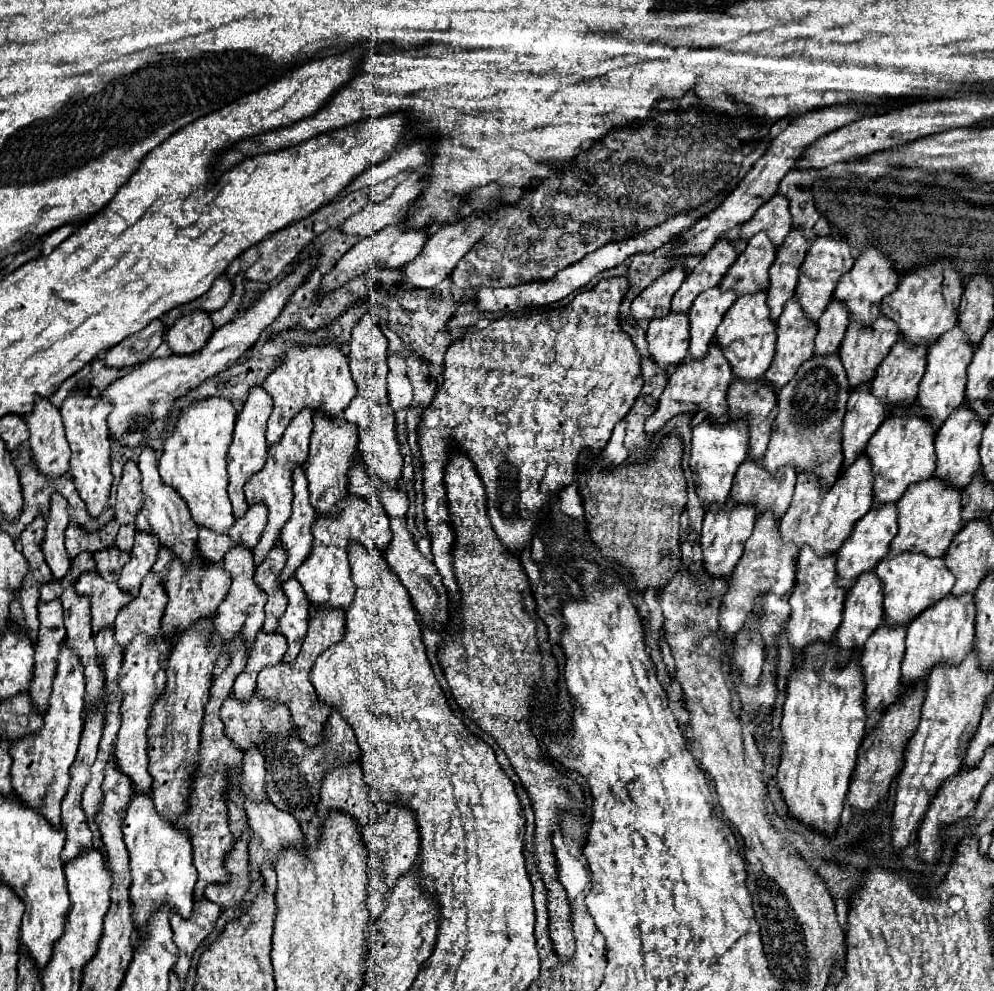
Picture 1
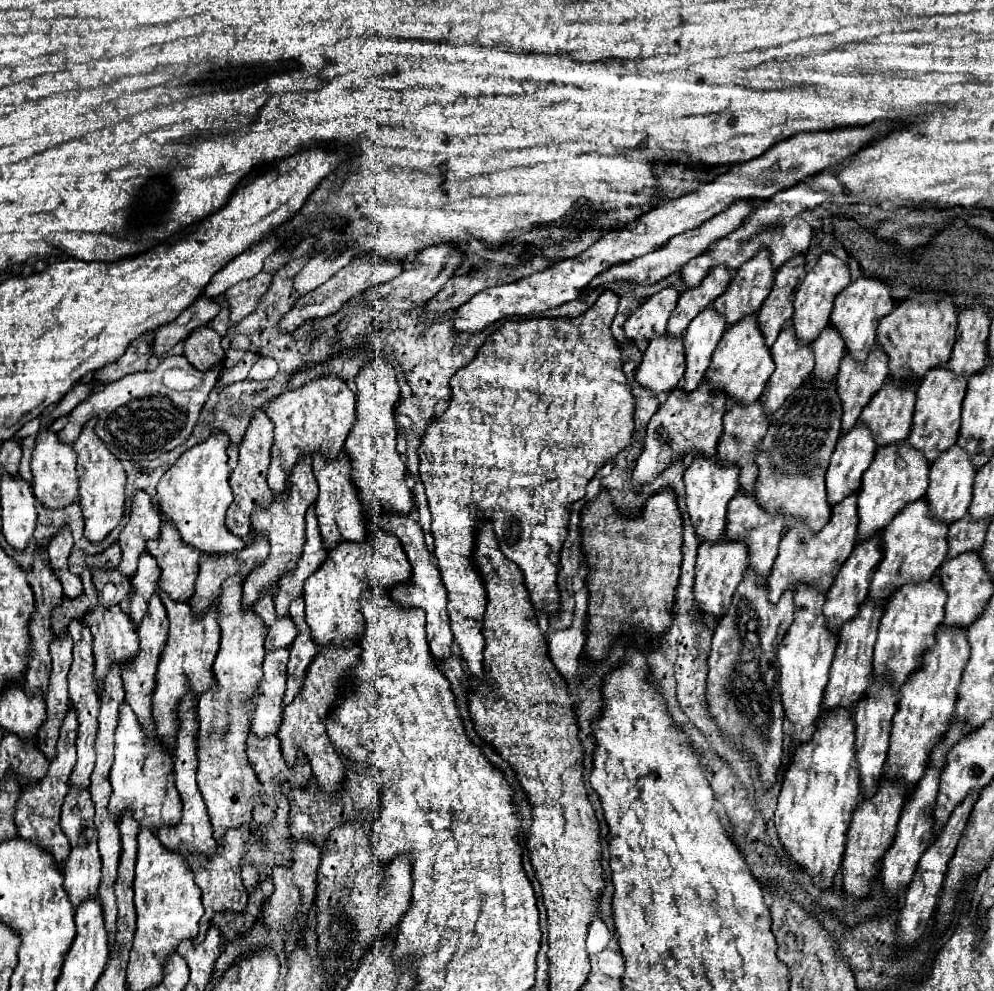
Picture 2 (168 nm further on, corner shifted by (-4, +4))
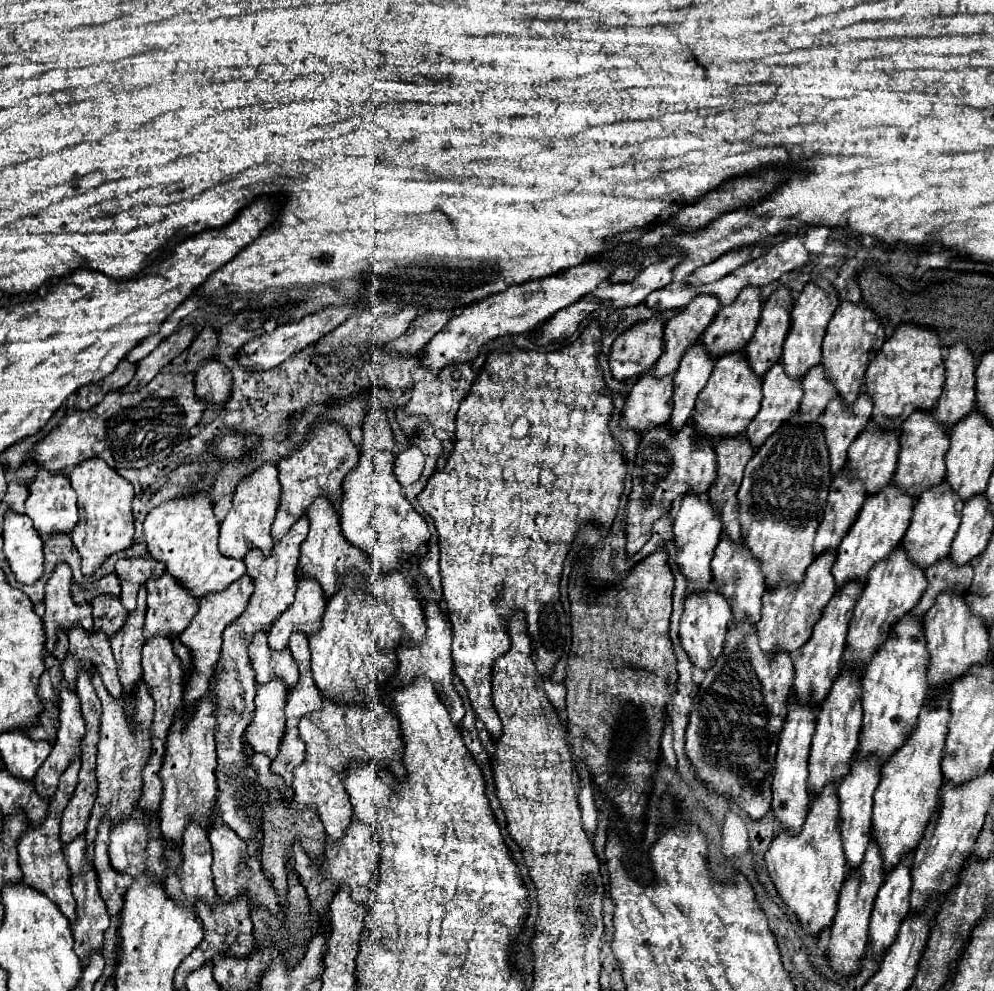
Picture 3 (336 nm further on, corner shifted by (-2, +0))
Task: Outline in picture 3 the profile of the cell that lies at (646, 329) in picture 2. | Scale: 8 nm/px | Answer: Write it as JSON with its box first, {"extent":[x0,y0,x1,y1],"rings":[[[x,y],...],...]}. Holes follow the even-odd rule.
{"extent":[609,319,663,381],"rings":[[[657,319],[633,325],[629,331],[619,335],[611,347],[609,369],[617,381],[639,379],[649,371],[663,347],[663,323]]]}

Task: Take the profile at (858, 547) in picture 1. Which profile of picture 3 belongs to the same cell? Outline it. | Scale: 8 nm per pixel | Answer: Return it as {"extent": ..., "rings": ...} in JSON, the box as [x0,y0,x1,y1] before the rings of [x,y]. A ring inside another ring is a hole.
{"extent":[793,583,863,705],"rings":[[[849,583],[841,591],[837,591],[833,595],[833,599],[829,601],[829,605],[825,607],[817,625],[813,627],[811,639],[793,657],[793,667],[795,667],[793,691],[799,691],[799,695],[815,693],[817,705],[821,705],[825,701],[835,677],[841,671],[841,655],[845,651],[845,637],[847,637],[851,615],[853,615],[853,607],[855,607],[861,591],[863,591],[863,587],[857,587],[857,583]]]}

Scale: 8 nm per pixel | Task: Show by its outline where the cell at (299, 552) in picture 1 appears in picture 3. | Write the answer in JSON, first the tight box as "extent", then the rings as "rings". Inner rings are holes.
{"extent":[269,577,325,651],"rings":[[[301,577],[295,603],[269,629],[269,647],[273,651],[287,649],[289,637],[295,629],[311,635],[311,631],[319,627],[319,615],[323,615],[323,607],[325,599],[319,583],[315,583],[315,579]]]}

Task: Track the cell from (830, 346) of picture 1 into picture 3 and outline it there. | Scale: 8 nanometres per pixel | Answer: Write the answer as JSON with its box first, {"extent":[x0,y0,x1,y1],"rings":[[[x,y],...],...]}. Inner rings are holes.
{"extent":[801,365,835,423],"rings":[[[823,365],[813,367],[801,381],[803,399],[801,399],[801,413],[803,423],[815,423],[819,415],[827,409],[827,403],[835,397],[835,387],[825,379]]]}

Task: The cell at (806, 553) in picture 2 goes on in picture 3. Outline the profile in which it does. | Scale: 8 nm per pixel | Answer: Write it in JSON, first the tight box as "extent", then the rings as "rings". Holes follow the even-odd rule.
{"extent":[757,555,835,655],"rings":[[[819,555],[805,571],[805,581],[799,587],[787,587],[779,585],[773,591],[765,591],[763,595],[763,607],[761,607],[761,621],[757,623],[757,635],[759,635],[759,647],[765,651],[765,655],[773,655],[775,651],[795,653],[801,649],[813,631],[813,625],[819,621],[825,605],[835,595],[835,583],[831,575],[831,567],[835,563],[835,555]]]}

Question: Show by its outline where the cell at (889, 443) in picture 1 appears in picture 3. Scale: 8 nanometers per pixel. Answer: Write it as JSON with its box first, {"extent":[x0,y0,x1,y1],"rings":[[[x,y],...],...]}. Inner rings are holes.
{"extent":[833,483,913,591],"rings":[[[889,483],[883,491],[879,491],[877,495],[869,495],[865,499],[865,505],[857,517],[857,521],[853,523],[853,527],[849,529],[849,533],[843,537],[839,551],[837,551],[837,559],[833,563],[833,579],[837,585],[837,591],[843,589],[843,585],[855,581],[855,583],[865,583],[869,569],[887,559],[887,555],[891,555],[891,551],[895,551],[895,547],[899,547],[909,521],[911,521],[911,513],[913,513],[913,499],[905,493],[901,493],[893,483]]]}

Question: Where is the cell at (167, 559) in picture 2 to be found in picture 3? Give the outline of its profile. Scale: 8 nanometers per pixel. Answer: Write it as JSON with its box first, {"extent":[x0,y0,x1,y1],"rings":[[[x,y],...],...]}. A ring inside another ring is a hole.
{"extent":[143,573,199,639],"rings":[[[169,573],[159,579],[151,579],[147,585],[147,615],[143,635],[151,639],[153,635],[181,635],[187,623],[199,611],[199,603],[185,591]]]}

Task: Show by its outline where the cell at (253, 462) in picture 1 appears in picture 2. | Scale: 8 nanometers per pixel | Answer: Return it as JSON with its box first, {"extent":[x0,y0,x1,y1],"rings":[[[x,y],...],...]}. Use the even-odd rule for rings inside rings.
{"extent":[227,409,273,537],"rings":[[[261,409],[261,411],[257,411],[257,415],[253,415],[253,419],[245,431],[245,437],[239,445],[239,461],[229,479],[235,499],[233,499],[231,507],[227,509],[227,527],[229,527],[229,531],[233,531],[239,537],[249,535],[251,511],[259,505],[267,507],[271,503],[271,491],[269,491],[269,485],[265,483],[265,471],[269,467],[271,445],[273,445],[273,423],[267,419],[267,413]]]}

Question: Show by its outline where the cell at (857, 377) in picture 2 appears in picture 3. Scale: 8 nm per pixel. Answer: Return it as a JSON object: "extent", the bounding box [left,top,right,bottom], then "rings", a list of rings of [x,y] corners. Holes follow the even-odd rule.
{"extent":[819,393,873,477],"rings":[[[861,393],[855,405],[845,409],[845,405],[837,399],[829,403],[825,413],[819,417],[823,431],[827,435],[827,449],[829,449],[829,465],[833,477],[839,475],[843,465],[847,463],[847,449],[857,439],[857,435],[867,427],[871,419],[873,403],[871,399]]]}

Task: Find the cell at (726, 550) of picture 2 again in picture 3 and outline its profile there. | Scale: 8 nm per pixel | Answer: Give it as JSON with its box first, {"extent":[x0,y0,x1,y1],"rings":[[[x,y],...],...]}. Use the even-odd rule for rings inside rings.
{"extent":[679,591,731,671],"rings":[[[709,591],[701,595],[689,595],[685,599],[685,611],[679,621],[679,639],[685,653],[689,655],[689,659],[697,669],[707,671],[711,665],[715,665],[715,659],[719,659],[723,651],[723,641],[729,621],[731,621],[731,607],[727,605],[723,595]]]}

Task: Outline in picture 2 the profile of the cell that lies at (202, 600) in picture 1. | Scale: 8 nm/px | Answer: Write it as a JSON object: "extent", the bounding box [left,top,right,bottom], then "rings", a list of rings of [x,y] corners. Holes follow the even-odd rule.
{"extent":[153,589,219,749],"rings":[[[163,589],[157,591],[169,617],[169,639],[165,643],[165,649],[161,653],[159,665],[157,665],[157,685],[153,691],[153,717],[157,721],[157,735],[163,739],[163,743],[173,749],[175,745],[175,733],[177,733],[177,703],[181,695],[189,689],[195,691],[195,695],[201,695],[209,685],[213,685],[213,659],[219,649],[219,601],[213,601],[201,615],[195,615],[191,605],[185,601],[175,601],[165,595]]]}

